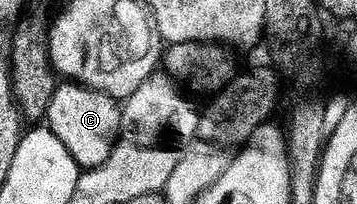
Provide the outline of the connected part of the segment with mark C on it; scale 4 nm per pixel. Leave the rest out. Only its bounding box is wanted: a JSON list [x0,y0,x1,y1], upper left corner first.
[47,83,122,171]

